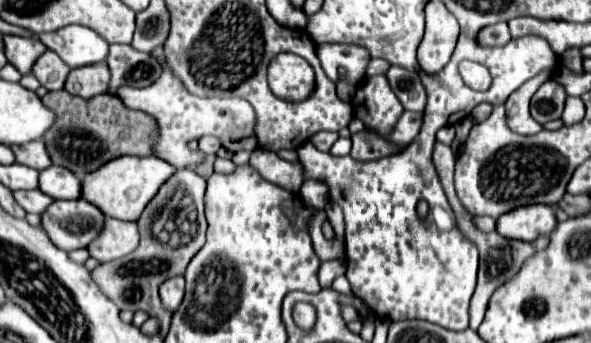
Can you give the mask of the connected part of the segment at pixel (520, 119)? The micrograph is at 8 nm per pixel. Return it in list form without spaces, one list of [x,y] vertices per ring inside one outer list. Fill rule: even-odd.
[[[541,72],[539,76],[531,78],[529,82],[525,82],[525,86],[521,86],[519,90],[515,90],[507,102],[507,124],[513,132],[523,134],[523,136],[531,136],[543,130],[543,126],[529,114],[529,100],[535,94],[535,90],[539,88],[539,84],[543,84],[547,80],[547,72]],[[531,84],[531,86],[527,86]]]

